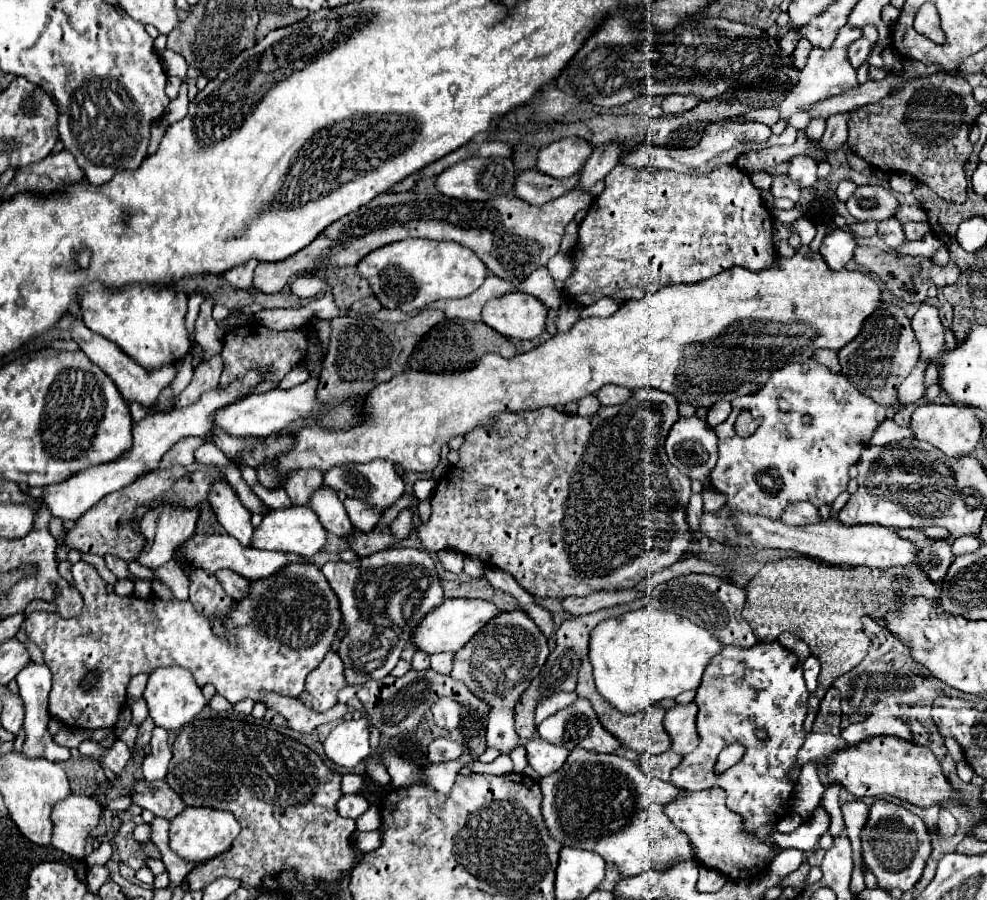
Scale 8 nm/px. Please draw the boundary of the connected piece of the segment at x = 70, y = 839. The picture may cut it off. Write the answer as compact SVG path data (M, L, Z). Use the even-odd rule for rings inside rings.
M67 795L53 807L51 823L53 837L51 845L75 859L85 857L85 839L89 831L97 827L103 807L93 797L85 795Z

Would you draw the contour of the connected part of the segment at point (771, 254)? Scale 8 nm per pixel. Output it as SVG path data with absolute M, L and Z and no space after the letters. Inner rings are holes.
M615 165L611 169L611 173L605 177L605 191L593 201L589 213L585 215L585 219L579 225L579 239L577 239L577 247L573 247L571 251L571 263L573 263L573 271L571 275L565 279L565 297L573 303L579 303L583 307L593 305L595 301L603 299L603 297L611 297L615 303L625 305L631 299L641 299L645 295L651 295L655 291L659 291L665 285L679 285L679 283L699 283L705 281L721 271L727 271L735 265L747 267L751 271L759 271L759 269L767 269L771 267L771 263L775 261L777 253L773 247L773 217L761 197L761 191L757 187L753 187L749 175L745 175L737 165L719 165L715 167L711 173L707 175L697 175L697 173L675 173L675 171L633 171L631 167L621 167Z

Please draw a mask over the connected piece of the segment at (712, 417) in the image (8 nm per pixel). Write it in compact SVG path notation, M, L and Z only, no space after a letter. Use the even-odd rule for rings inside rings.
M717 401L713 407L709 407L709 413L705 417L707 425L709 427L719 425L721 421L725 421L729 417L729 411L731 411L731 403L729 401Z

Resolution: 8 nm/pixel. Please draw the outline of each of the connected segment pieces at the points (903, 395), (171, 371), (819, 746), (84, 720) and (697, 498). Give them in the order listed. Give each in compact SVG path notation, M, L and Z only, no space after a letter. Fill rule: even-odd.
M923 357L919 359L917 367L909 373L909 377L901 383L899 387L899 399L905 403L905 405L913 405L917 401L923 399L925 395L925 369L927 369L929 361L925 361Z
M75 317L73 323L71 323L71 337L81 347L81 351L115 381L115 385L117 385L117 389L119 389L119 393L123 395L125 401L137 401L143 407L153 407L159 391L175 379L175 373L177 373L175 365L167 365L167 367L161 367L161 369L145 371L145 367L141 367L135 359L125 355L125 351L115 347L109 339L105 339L103 335L97 335L95 331L87 329L85 323L79 317Z
M807 733L805 743L801 747L801 753L797 755L797 767L793 767L793 771L789 773L791 783L797 783L801 767L809 761L819 759L821 755L831 755L835 749L845 747L845 739L841 737L833 737L833 735L823 735L823 733Z
M77 561L71 565L71 573L75 579L75 589L83 597L83 611L77 617L63 619L61 615L35 611L25 617L25 633L27 639L33 641L45 657L45 665L53 673L53 687L49 693L49 715L61 719L67 727L77 729L107 729L117 723L119 711L125 705L125 689L131 677L139 673L151 673L155 667L163 665L181 665L189 669L199 687L211 683L219 695L237 703L245 697L251 697L255 703L265 703L263 693L271 691L277 695L297 699L305 689L305 677L321 663L321 659L331 649L331 643L337 631L343 627L339 599L329 587L321 569L313 563L287 563L281 571L257 579L249 585L247 595L241 601L231 605L229 617L223 619L227 623L227 639L219 639L213 633L213 623L209 617L197 613L191 601L177 601L175 597L165 601L159 595L151 593L145 599L135 595L117 595L109 593L107 583L99 577L97 569L89 563ZM87 673L97 673L99 683L85 691L81 681Z
M693 493L691 495L691 501L687 505L687 517L689 517L689 525L691 525L691 531L697 531L699 529L699 519L701 519L701 513L703 513L703 499L701 495Z

